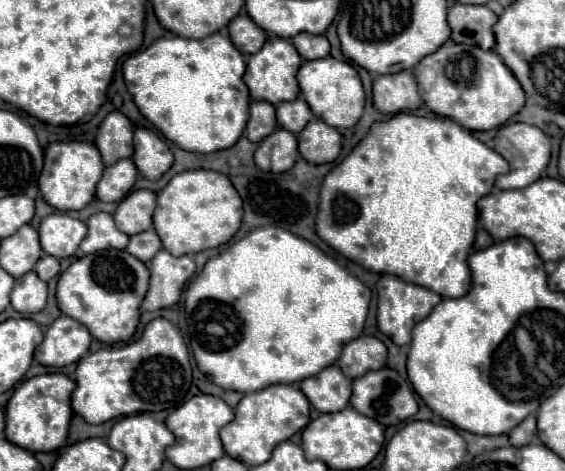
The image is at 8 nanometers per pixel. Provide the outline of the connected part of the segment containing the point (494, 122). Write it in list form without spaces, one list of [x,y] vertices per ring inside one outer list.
[[[446,41],[436,53],[424,57],[414,67],[414,77],[430,111],[450,117],[470,131],[488,131],[504,125],[524,107],[526,99],[524,89],[494,49],[484,51],[480,47],[464,47],[454,41]]]

